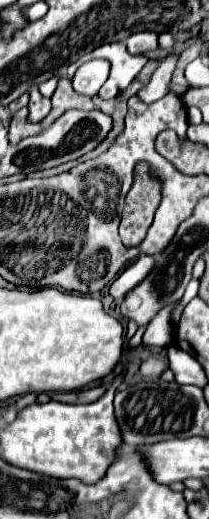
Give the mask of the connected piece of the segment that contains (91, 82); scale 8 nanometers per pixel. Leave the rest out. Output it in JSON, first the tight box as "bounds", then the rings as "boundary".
{"bounds":[71,60,109,96],"boundary":[[[91,60],[77,68],[77,72],[71,78],[71,86],[77,94],[95,96],[107,76],[109,76],[109,64],[103,60]]]}

